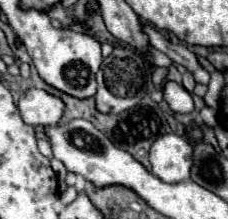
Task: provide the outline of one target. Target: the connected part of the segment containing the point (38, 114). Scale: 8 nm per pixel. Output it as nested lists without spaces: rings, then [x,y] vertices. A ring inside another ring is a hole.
[[[29,88],[17,102],[19,114],[29,126],[55,126],[63,116],[63,102],[45,90]]]

